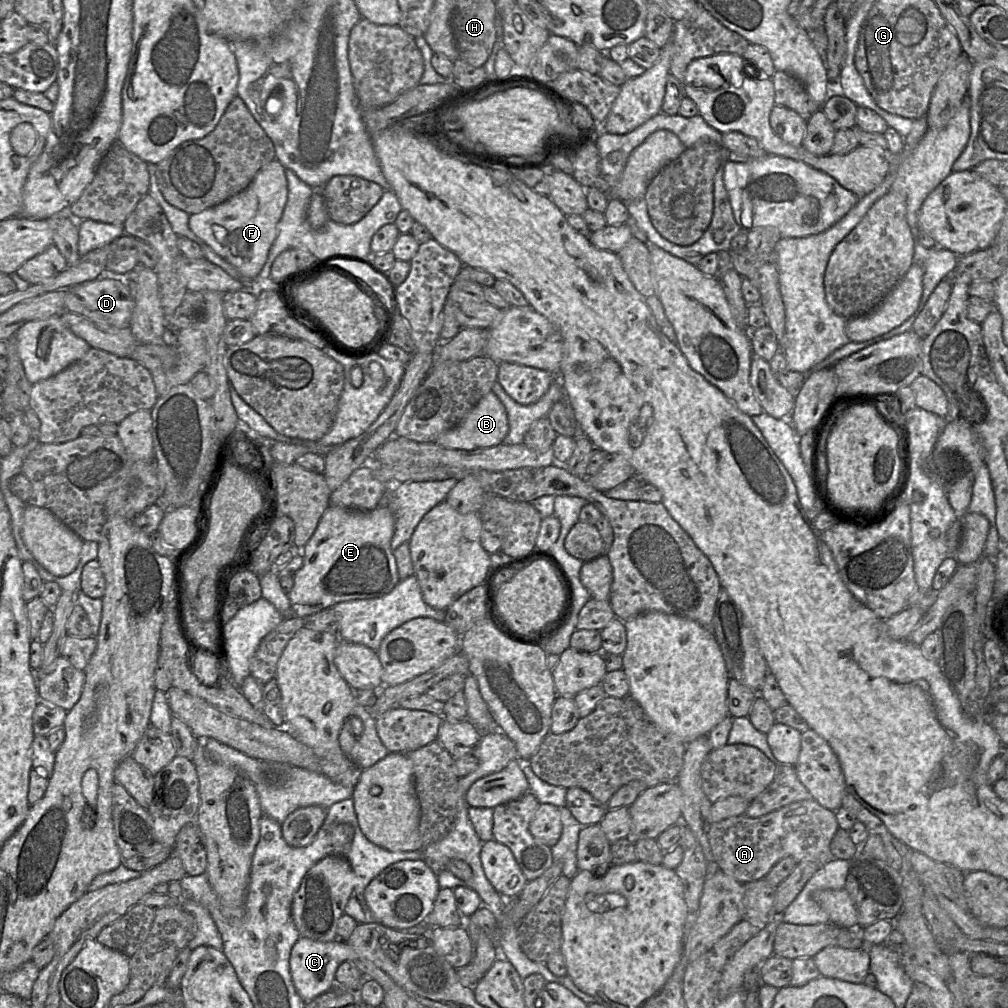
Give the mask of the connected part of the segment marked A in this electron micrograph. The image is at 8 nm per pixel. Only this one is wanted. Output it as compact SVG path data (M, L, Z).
M812 799L793 802L758 818L742 815L713 823L709 826L708 839L713 861L718 868L740 883L750 883L764 879L772 867L785 857L792 857L797 863L813 861L821 867L826 865L834 859L830 844L838 829L835 812Z

